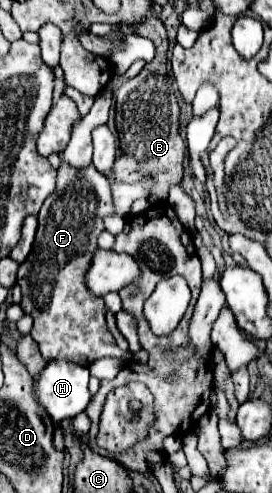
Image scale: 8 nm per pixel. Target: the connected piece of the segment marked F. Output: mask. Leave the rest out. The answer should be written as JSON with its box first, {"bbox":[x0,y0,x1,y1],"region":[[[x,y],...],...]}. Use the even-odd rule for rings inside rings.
{"bbox":[18,163,126,365],"region":[[[62,163],[56,191],[44,201],[38,213],[36,243],[30,257],[18,269],[18,285],[22,287],[20,307],[34,319],[30,335],[40,345],[46,361],[66,359],[90,365],[100,357],[126,359],[106,327],[104,299],[90,293],[84,281],[94,249],[98,249],[98,235],[104,231],[104,217],[112,213],[110,181],[94,165],[78,171]]]}

